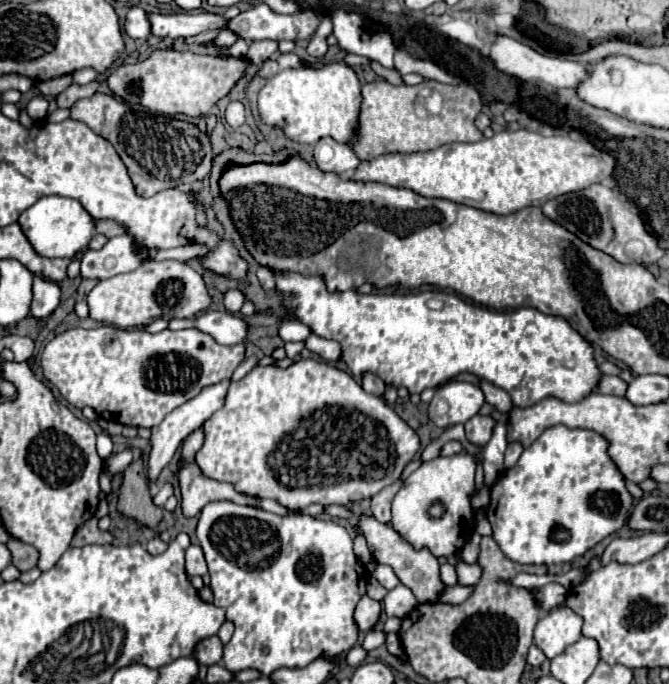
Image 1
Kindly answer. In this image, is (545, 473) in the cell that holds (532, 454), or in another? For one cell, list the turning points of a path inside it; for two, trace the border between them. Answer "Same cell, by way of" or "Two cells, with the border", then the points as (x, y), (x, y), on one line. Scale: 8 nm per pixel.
Same cell, by way of (539, 464)

